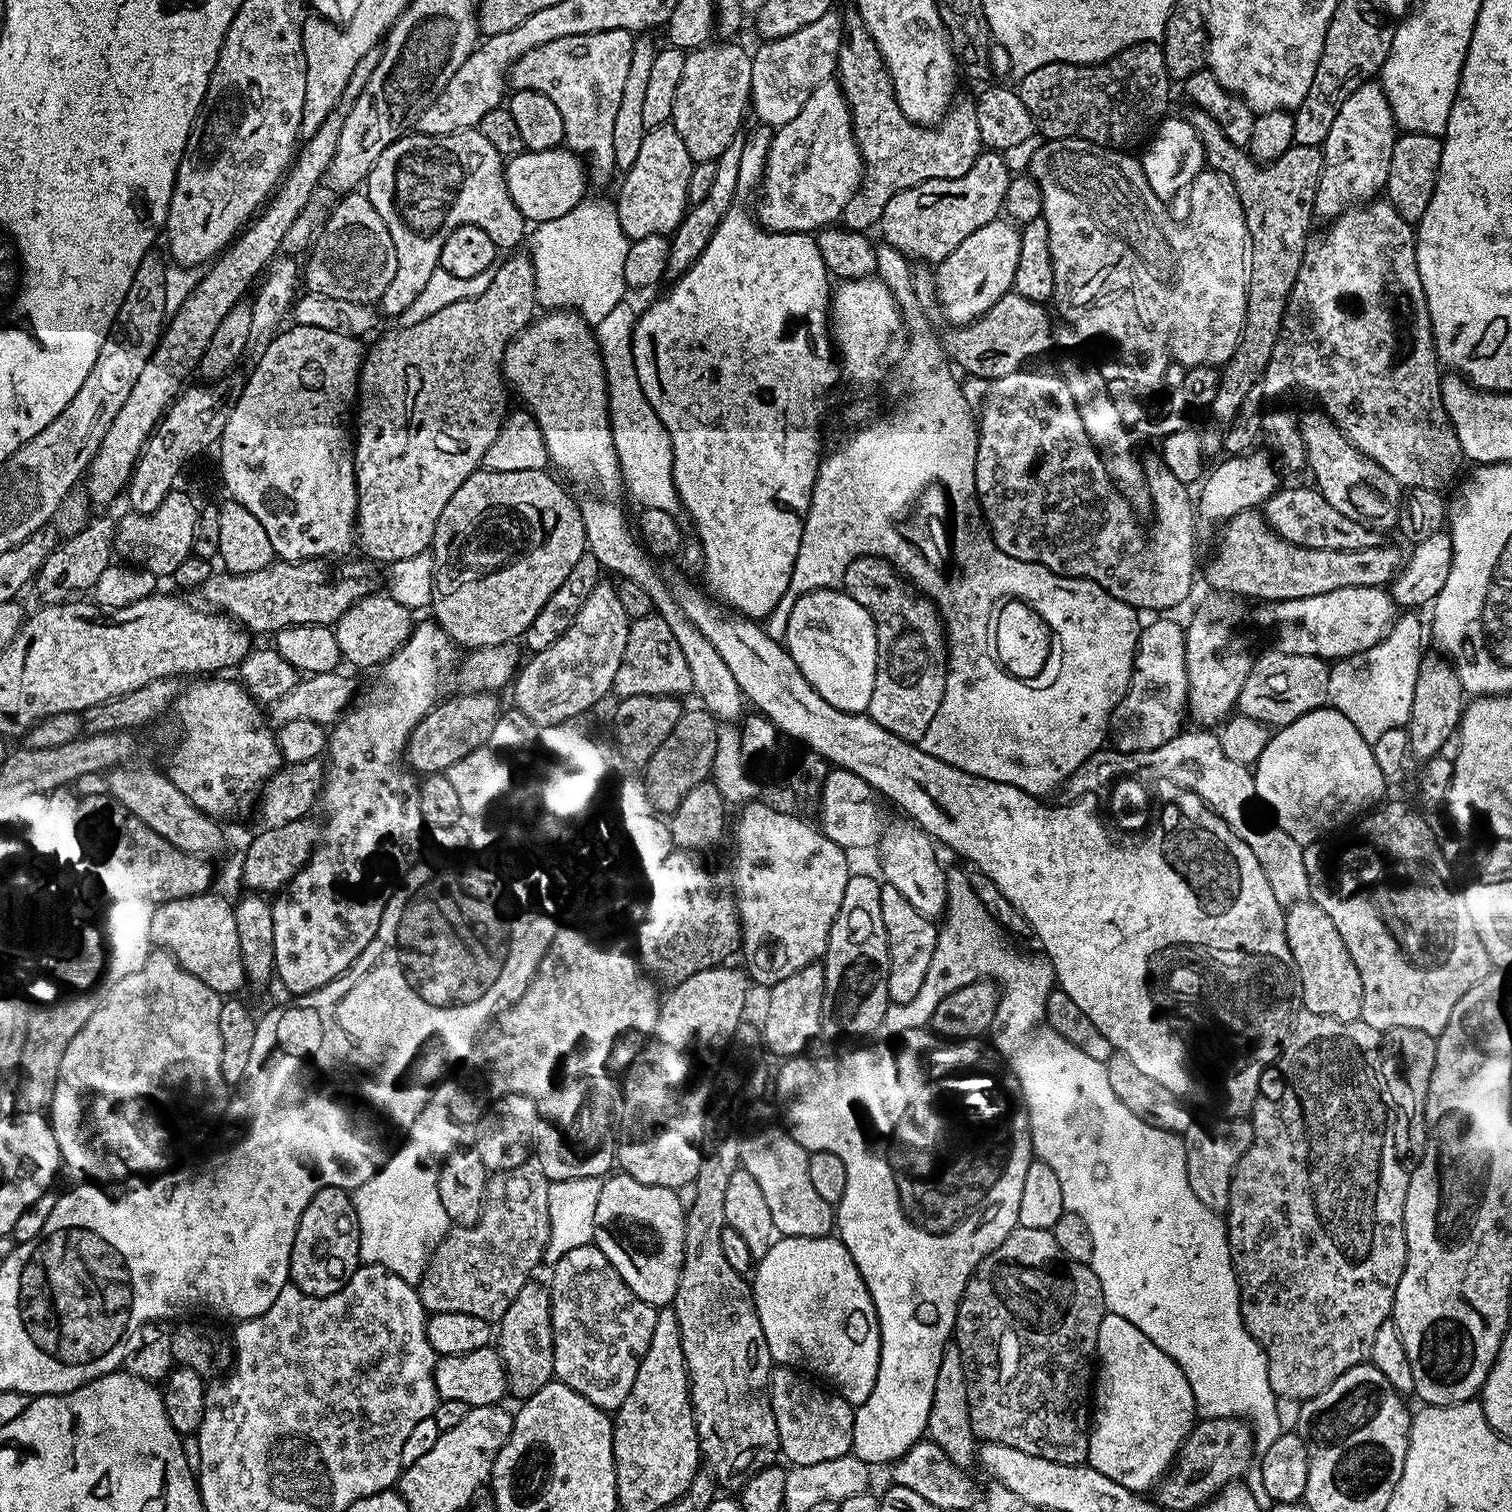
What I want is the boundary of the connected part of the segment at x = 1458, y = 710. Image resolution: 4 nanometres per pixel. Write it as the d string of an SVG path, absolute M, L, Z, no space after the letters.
M1425 655L1418 666L1413 705L1410 706L1410 718L1406 725L1406 748L1411 759L1413 756L1416 762L1423 762L1432 756L1440 755L1443 742L1459 729L1460 715L1463 714L1466 703L1466 696L1456 676L1456 669L1447 659L1436 656Z

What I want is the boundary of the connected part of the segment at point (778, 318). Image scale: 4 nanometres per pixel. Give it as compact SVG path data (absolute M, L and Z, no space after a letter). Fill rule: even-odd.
M737 202L730 206L718 230L714 230L714 238L710 238L698 262L694 262L694 266L671 285L672 289L661 300L654 301L645 312L643 310L639 313L633 332L634 364L637 366L638 378L650 406L660 416L673 442L673 484L680 496L680 507L692 521L695 534L704 544L703 587L721 604L757 622L770 616L782 594L786 594L786 586L790 586L794 558L798 558L798 546L802 542L804 515L808 513L814 482L820 469L820 423L828 412L828 399L836 384L836 372L838 376L837 361L836 364L832 361L834 348L829 340L830 328L826 323L830 316L828 280L830 273L811 235L803 232L769 232L754 219L751 207Z

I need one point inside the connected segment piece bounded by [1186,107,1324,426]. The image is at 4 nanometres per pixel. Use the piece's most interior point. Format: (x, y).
(1278, 198)

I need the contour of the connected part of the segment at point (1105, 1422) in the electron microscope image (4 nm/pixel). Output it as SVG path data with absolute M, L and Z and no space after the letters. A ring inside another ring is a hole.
M1105 1311L1098 1326L1096 1354L1098 1357L1098 1371L1094 1376L1096 1412L1094 1408L1090 1416L1086 1463L1094 1470L1098 1470L1098 1474L1114 1478L1118 1486L1126 1486L1131 1492L1147 1493L1155 1489L1164 1473L1172 1467L1180 1445L1192 1431L1193 1424L1197 1423L1196 1402L1190 1382L1187 1381L1186 1374L1179 1365L1163 1353L1146 1334L1142 1334L1142 1330L1126 1322L1126 1318L1110 1311Z

